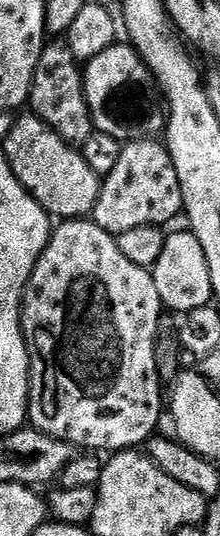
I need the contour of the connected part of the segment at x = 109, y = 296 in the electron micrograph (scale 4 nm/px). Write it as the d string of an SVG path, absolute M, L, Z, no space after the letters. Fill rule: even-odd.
M67 218L54 229L51 243L43 251L23 295L23 337L27 340L27 350L31 353L31 398L29 420L39 431L74 446L79 450L90 450L95 454L114 454L138 449L146 445L156 435L159 419L165 416L165 385L157 374L155 343L159 337L159 322L164 319L165 309L157 294L154 275L148 269L137 266L121 254L119 242L91 218Z

